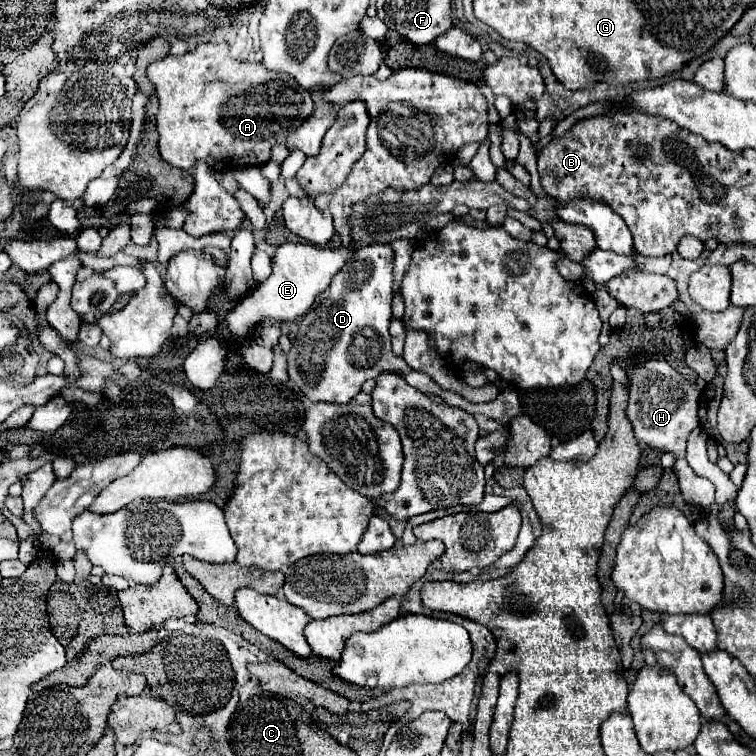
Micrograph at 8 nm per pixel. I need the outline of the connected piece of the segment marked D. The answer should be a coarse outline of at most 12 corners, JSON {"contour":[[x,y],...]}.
{"contour":[[390,245],[356,249],[286,353],[294,389],[346,405],[394,373],[508,425],[506,387],[470,403],[394,357]]}

